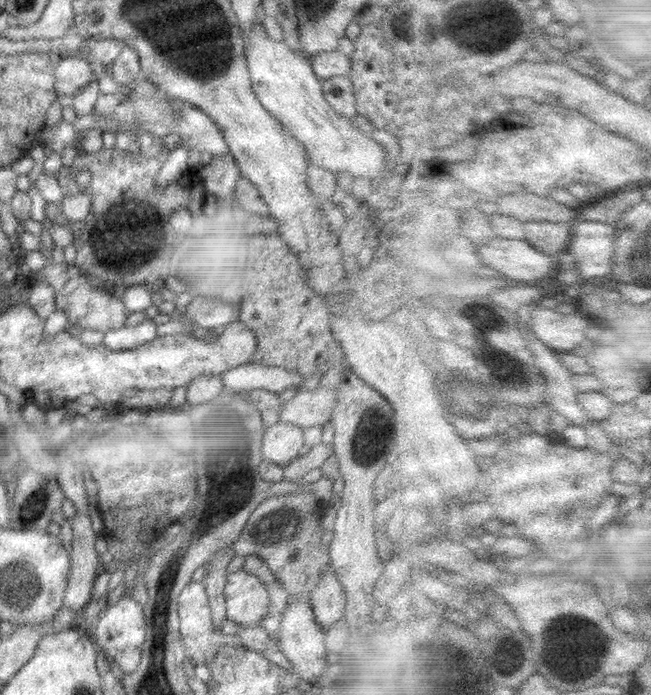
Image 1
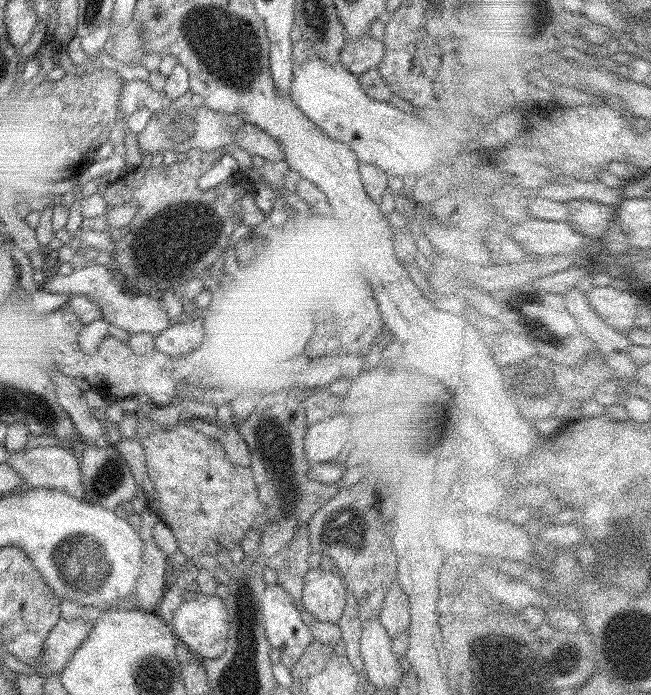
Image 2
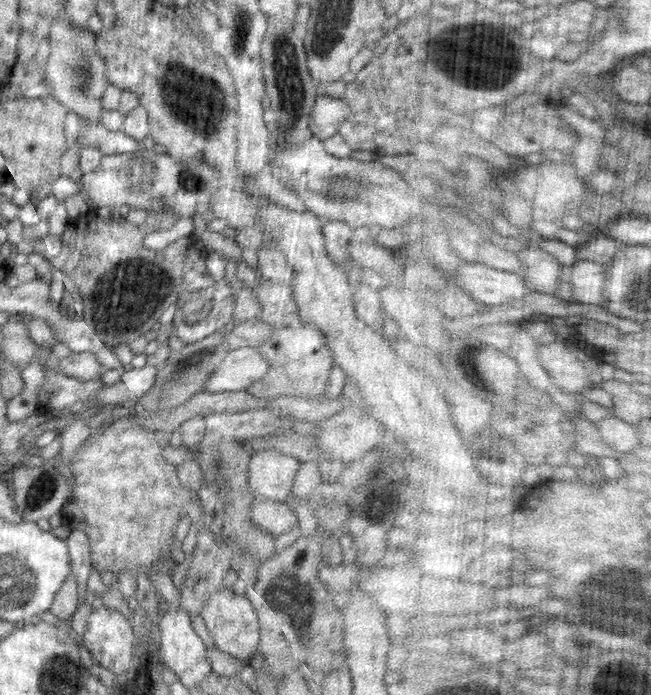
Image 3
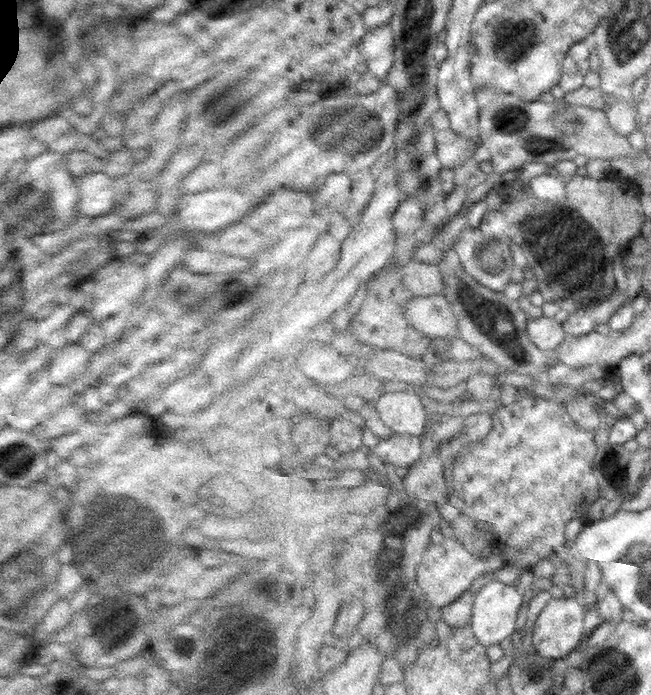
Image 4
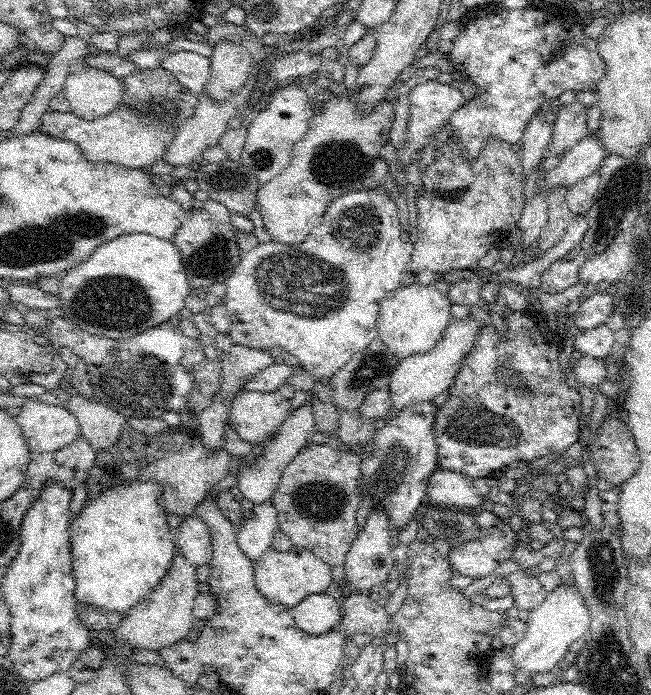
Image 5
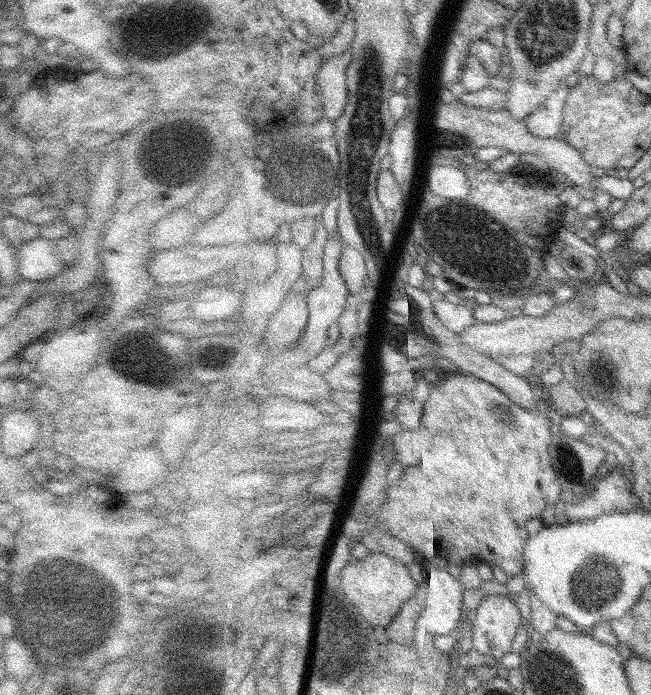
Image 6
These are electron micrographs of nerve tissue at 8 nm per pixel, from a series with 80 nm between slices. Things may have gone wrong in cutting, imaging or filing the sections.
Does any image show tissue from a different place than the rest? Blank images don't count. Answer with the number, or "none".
5

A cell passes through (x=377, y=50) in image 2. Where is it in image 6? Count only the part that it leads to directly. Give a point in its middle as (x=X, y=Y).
(x=332, y=82)

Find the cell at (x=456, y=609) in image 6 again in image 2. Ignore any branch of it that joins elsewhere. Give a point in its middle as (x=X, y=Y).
(x=284, y=630)

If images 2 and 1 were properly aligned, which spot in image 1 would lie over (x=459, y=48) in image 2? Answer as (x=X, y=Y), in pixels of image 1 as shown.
(x=427, y=73)

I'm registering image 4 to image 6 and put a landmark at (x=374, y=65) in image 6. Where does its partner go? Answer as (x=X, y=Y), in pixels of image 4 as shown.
(x=421, y=20)

